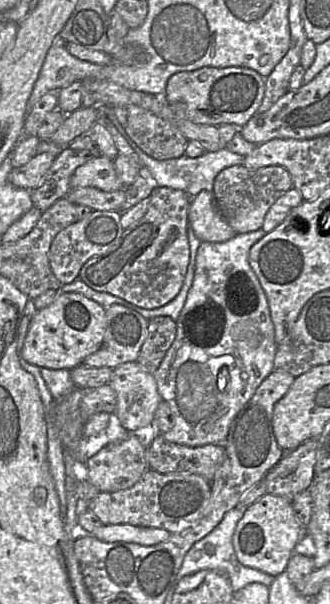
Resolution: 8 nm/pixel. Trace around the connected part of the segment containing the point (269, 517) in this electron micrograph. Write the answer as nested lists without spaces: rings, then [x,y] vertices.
[[[266,493],[244,510],[232,537],[233,547],[239,562],[274,577],[286,571],[298,541],[304,536],[305,527],[299,522],[286,497]]]

